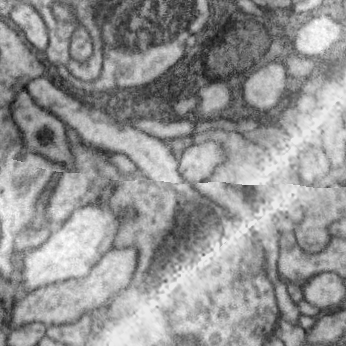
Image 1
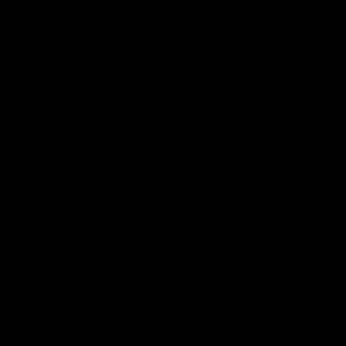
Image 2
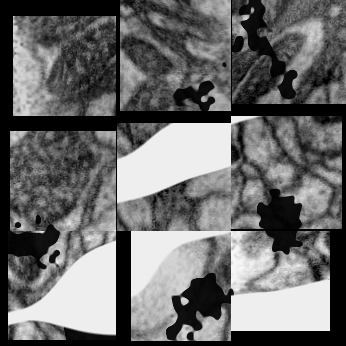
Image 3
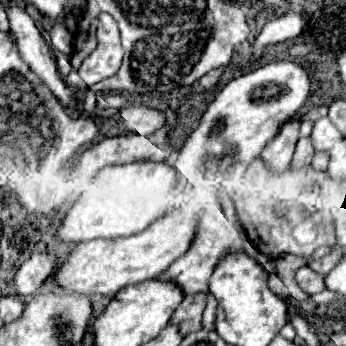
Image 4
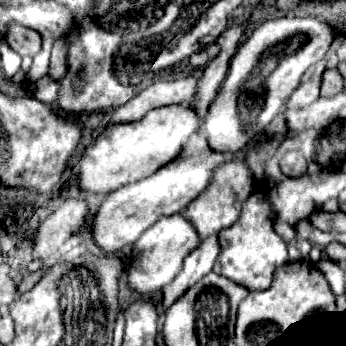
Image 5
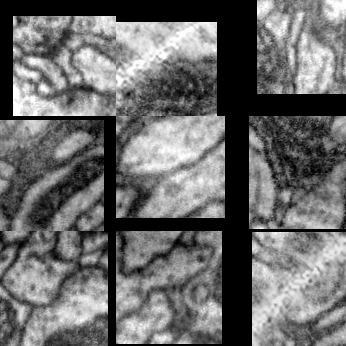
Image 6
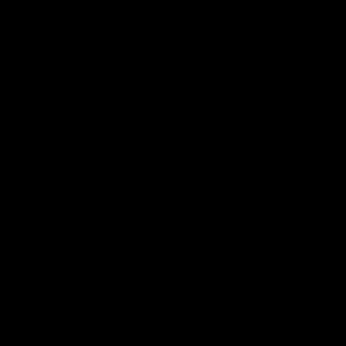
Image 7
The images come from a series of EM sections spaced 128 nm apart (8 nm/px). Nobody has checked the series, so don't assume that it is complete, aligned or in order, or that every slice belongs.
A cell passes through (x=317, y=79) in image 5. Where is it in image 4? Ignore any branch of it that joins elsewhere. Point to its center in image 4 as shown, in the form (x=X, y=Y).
(x=281, y=151)

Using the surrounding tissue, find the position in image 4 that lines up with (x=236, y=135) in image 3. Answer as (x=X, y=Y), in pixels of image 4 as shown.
(x=204, y=243)

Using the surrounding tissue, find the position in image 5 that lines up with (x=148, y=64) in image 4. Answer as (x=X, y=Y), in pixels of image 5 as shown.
(x=125, y=75)

